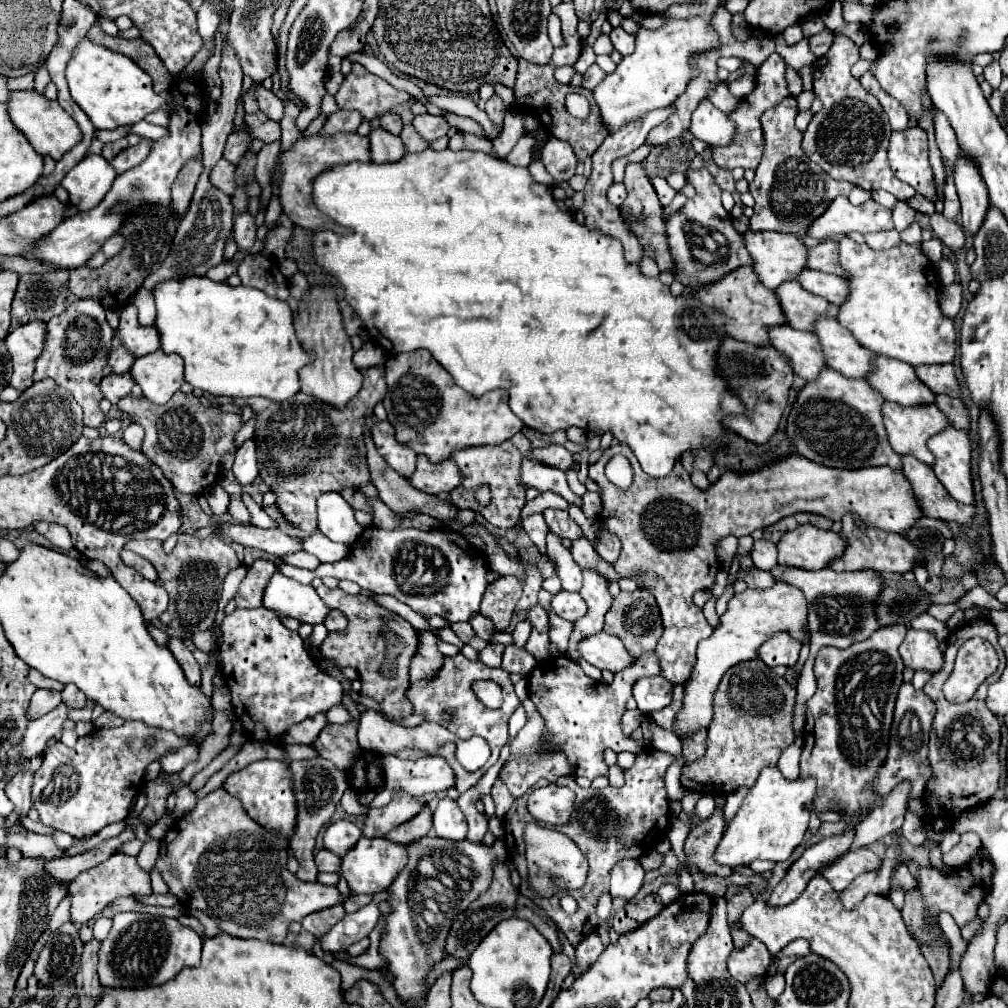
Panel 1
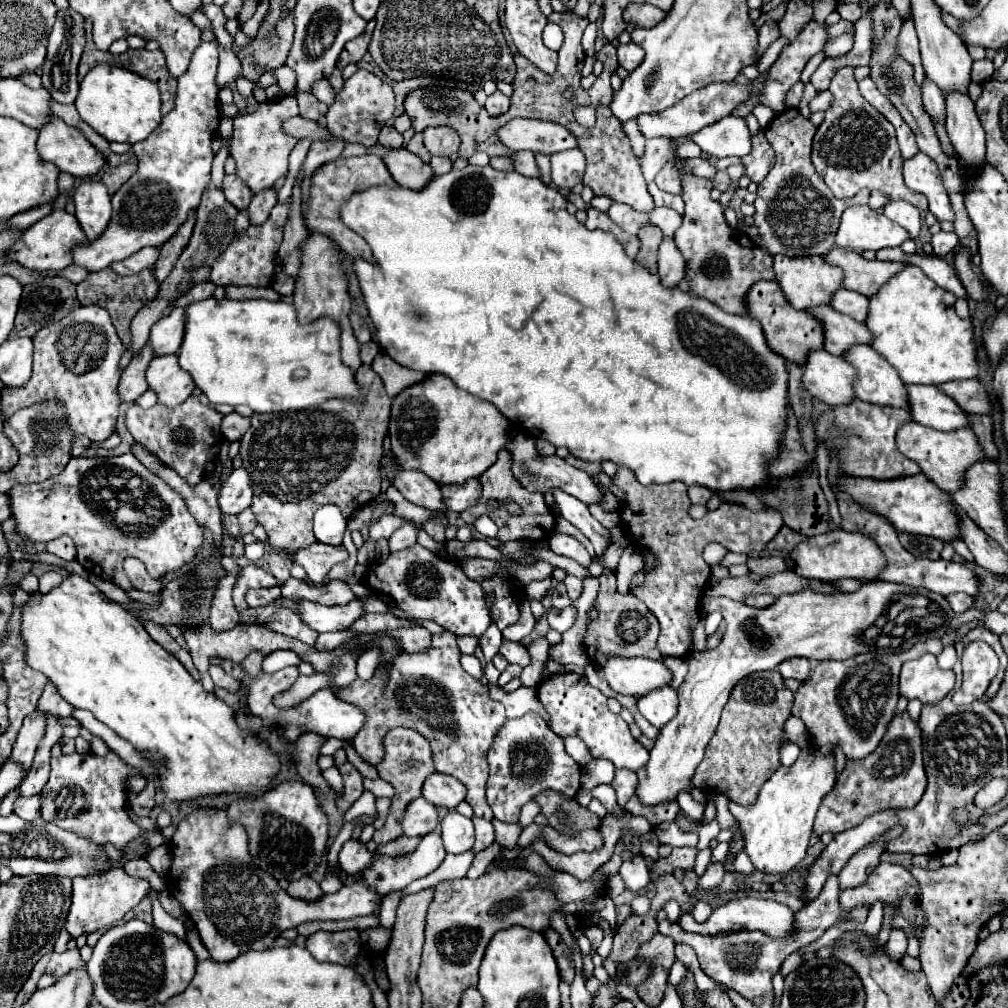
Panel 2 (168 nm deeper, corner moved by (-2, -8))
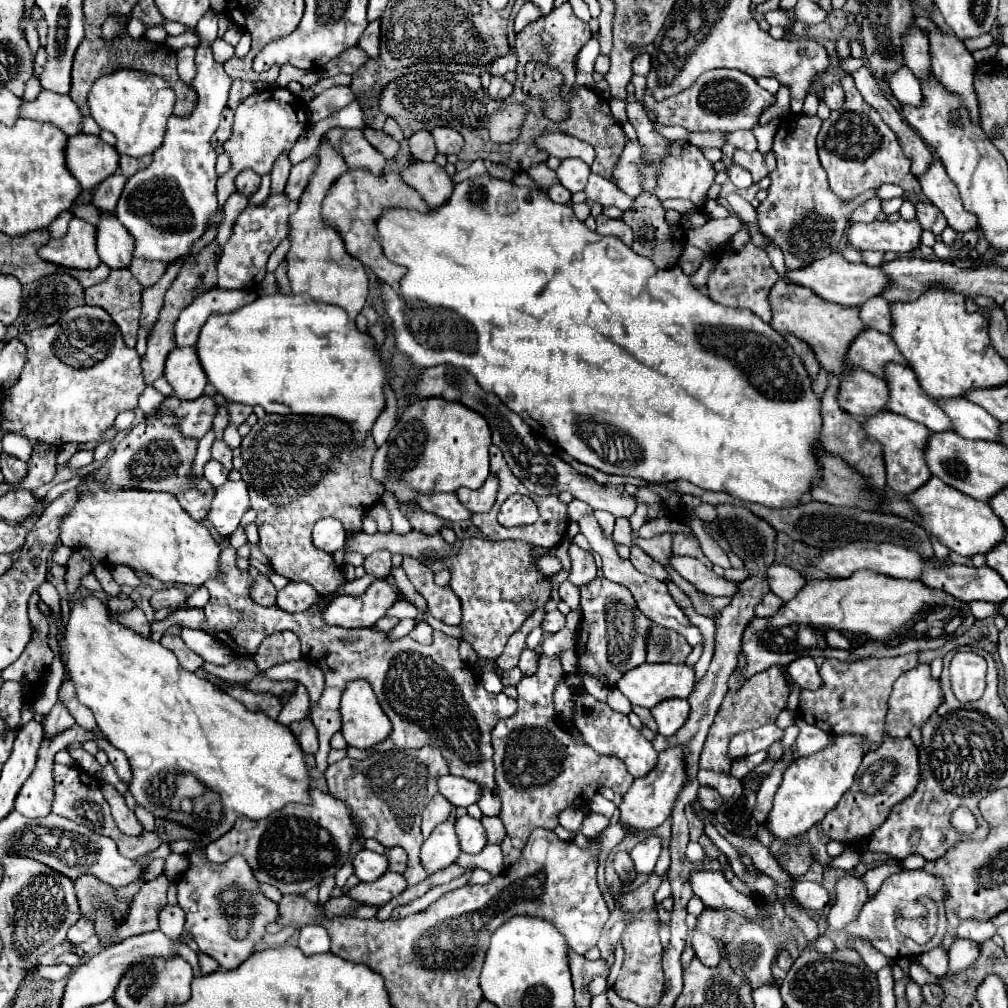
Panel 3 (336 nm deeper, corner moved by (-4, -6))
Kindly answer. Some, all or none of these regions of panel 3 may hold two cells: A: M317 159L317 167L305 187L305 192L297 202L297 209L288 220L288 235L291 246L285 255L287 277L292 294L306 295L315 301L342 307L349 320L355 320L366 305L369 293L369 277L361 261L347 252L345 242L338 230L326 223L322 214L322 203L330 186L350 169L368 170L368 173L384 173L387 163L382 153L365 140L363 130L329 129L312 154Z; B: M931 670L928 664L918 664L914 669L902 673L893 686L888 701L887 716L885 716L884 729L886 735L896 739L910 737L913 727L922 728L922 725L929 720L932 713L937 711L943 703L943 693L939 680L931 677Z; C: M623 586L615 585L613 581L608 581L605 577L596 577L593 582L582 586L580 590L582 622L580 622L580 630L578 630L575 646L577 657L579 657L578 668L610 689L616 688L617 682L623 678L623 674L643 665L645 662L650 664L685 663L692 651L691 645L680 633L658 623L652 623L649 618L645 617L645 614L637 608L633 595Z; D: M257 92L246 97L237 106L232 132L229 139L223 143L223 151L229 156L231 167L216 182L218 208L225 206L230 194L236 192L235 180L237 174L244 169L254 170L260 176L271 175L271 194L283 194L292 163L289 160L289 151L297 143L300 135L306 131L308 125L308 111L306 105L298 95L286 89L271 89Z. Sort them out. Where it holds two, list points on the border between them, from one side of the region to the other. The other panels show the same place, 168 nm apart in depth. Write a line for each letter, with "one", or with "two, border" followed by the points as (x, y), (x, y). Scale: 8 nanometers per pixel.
A: two, border (325, 135), (339, 150), (342, 159), (350, 168)
B: one
C: two, border (652, 623), (648, 628), (645, 638), (646, 661)
D: two, border (288, 152), (283, 151), (276, 158), (270, 172)

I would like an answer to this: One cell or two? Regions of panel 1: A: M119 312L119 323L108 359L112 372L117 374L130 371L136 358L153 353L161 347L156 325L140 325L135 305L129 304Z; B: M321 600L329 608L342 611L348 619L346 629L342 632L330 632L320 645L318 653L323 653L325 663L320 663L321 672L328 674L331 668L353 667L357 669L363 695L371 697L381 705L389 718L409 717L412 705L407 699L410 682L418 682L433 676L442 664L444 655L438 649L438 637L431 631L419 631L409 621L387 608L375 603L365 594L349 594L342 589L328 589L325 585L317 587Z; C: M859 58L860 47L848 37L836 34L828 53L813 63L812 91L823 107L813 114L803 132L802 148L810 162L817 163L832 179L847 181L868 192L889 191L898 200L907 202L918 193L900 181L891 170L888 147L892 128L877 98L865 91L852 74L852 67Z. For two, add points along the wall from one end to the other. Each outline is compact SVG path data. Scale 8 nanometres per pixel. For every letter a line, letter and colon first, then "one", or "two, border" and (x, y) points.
A: two, border (114, 338), (120, 340), (136, 357)
B: two, border (417, 630), (418, 643), (410, 658), (408, 667), (410, 681)
C: one

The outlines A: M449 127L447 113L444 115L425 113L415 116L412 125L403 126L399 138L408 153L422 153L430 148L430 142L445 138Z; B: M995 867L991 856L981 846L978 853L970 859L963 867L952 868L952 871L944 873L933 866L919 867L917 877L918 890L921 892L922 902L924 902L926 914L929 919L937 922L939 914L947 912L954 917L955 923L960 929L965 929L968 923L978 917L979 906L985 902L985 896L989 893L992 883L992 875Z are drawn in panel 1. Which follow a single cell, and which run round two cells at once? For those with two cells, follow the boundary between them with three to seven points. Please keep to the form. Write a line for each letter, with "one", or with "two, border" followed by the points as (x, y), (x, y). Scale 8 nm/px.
A: two, border (412, 123), (415, 130), (429, 142)
B: one

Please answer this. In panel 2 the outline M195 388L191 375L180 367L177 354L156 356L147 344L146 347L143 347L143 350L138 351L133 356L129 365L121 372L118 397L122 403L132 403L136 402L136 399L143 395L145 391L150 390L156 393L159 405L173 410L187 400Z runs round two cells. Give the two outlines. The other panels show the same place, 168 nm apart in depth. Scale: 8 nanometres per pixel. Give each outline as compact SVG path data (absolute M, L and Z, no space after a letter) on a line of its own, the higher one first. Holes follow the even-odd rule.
M147 344L146 347L143 347L143 350L138 351L133 356L129 365L121 372L118 397L122 403L136 402L139 396L149 390L146 380L146 369L149 367L149 362L155 357L153 350Z
M177 354L153 358L146 369L146 380L149 390L156 393L158 404L169 410L176 409L178 405L181 405L196 388L191 375L180 367Z

